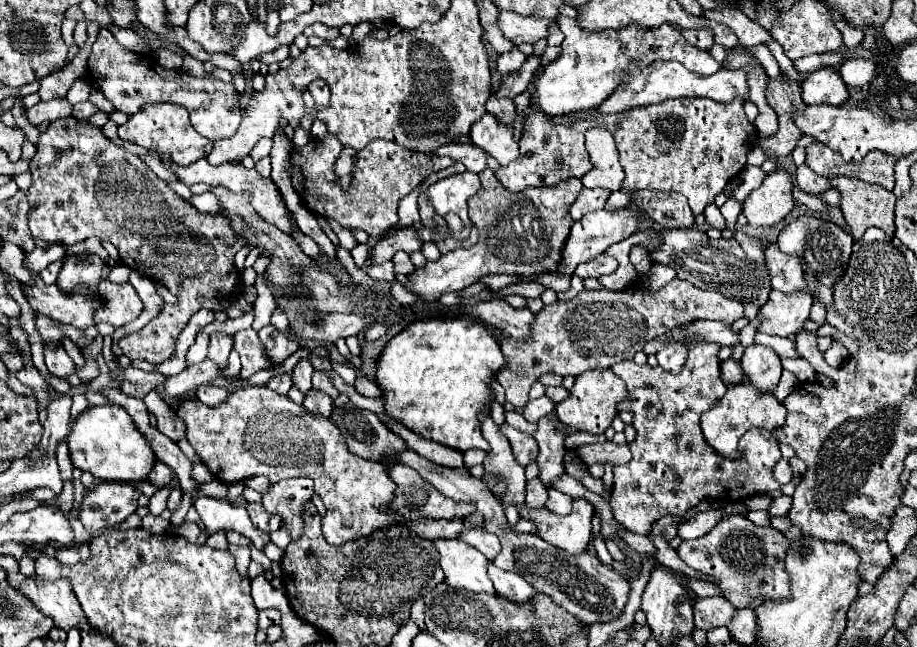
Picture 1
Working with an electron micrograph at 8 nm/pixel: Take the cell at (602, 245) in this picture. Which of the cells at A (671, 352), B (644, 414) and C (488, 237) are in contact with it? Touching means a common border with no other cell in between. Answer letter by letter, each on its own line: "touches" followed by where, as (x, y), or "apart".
A: apart
B: apart
C: touches (564, 246)

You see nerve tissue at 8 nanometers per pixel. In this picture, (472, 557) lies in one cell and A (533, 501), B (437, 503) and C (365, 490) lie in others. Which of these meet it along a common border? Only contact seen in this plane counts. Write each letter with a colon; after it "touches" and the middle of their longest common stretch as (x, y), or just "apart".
A: apart
B: apart
C: touches (445, 538)

